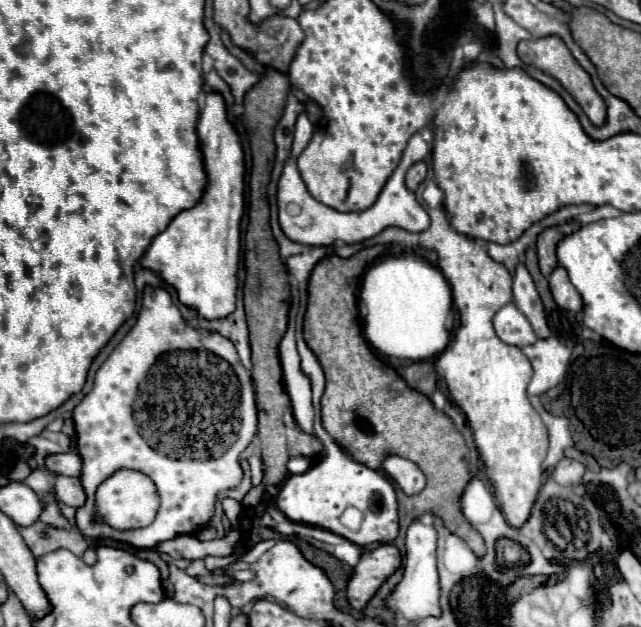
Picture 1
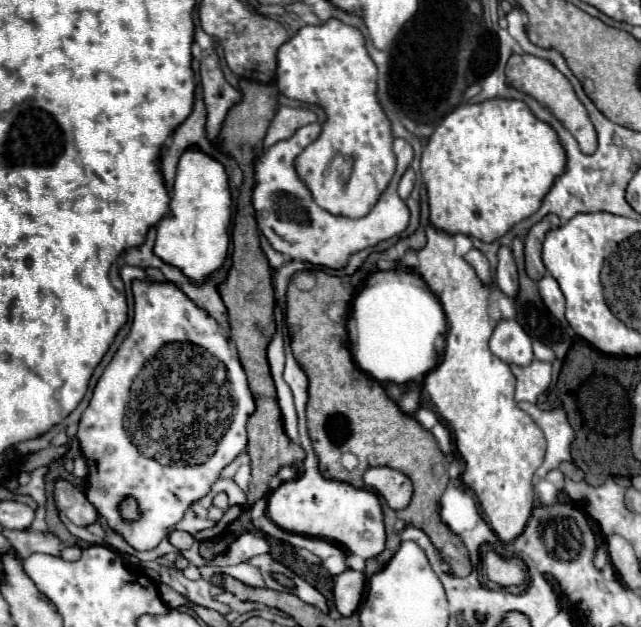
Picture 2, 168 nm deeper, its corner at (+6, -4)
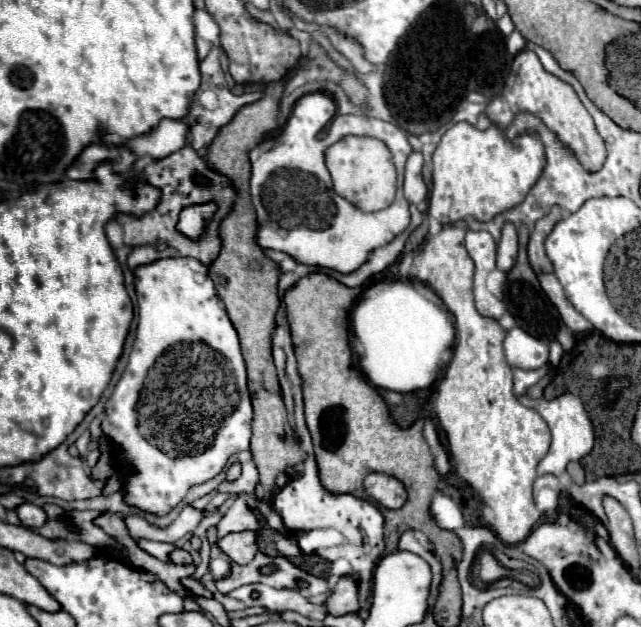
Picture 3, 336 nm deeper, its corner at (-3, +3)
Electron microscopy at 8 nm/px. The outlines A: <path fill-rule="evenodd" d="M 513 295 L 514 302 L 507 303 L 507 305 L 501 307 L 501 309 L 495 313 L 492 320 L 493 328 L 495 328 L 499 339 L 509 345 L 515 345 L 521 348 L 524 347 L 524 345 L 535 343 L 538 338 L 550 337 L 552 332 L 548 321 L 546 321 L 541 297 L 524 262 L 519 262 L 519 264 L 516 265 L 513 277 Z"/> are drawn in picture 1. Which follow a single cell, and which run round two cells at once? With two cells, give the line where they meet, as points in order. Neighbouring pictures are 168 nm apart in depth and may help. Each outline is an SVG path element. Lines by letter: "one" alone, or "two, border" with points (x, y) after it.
A: two, border (514, 302), (531, 325), (532, 331), (538, 337)

